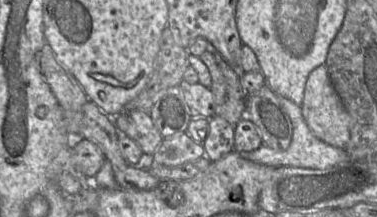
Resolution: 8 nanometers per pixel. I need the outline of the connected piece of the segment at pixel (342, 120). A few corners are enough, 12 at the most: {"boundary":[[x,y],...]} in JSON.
{"boundary":[[324,64],[309,74],[300,106],[315,137],[350,141],[351,117]]}

